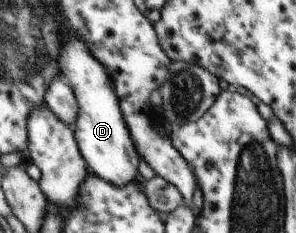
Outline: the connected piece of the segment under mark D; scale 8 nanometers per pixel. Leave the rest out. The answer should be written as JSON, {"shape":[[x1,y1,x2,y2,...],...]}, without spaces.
{"shape":[[74,32,65,35,59,65,61,75,72,87,79,104,78,118,72,129,88,169,93,175,99,176,112,186,123,187,130,184,137,175,140,155,131,139,127,124,124,123,114,83,106,68,86,47,86,43,74,35]]}

